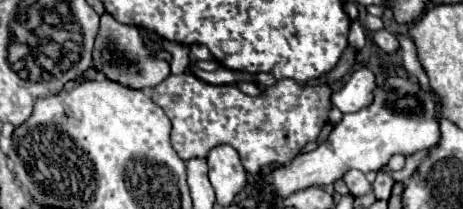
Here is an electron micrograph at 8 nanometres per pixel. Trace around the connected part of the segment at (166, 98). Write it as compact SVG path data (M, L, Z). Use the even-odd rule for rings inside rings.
M188 71L180 75L170 75L152 89L152 101L162 107L172 121L172 145L182 161L190 161L194 157L204 159L210 149L228 143L238 151L242 165L250 175L260 175L262 169L270 169L276 165L288 165L308 141L316 141L324 123L328 121L328 111L332 107L330 95L332 87L326 83L300 87L290 79L282 79L276 85L266 87L262 95L248 97L236 85L210 85Z

